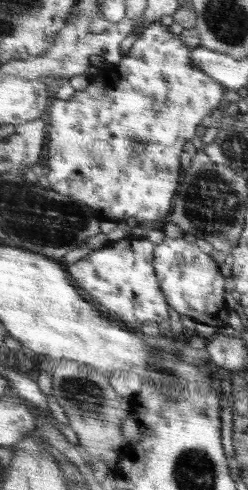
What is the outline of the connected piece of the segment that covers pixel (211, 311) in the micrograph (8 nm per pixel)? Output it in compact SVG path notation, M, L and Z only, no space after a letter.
M165 237L155 247L153 268L167 305L179 315L221 330L227 327L231 309L223 299L226 279L211 254L206 254L198 244L187 242L185 238Z

